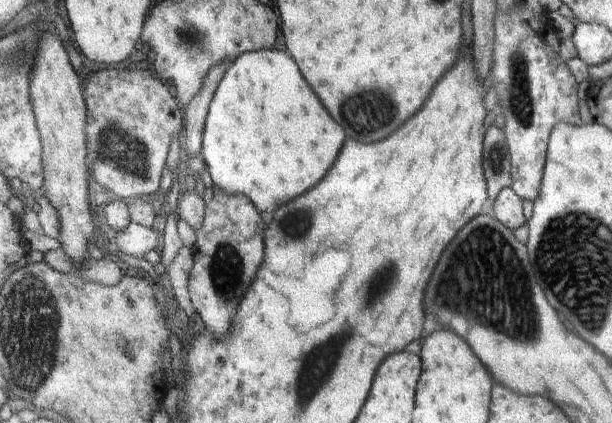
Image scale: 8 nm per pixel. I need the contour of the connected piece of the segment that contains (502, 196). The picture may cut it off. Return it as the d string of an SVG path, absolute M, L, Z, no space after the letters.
M510 186L502 188L491 203L494 218L510 231L523 226L526 221L521 211L521 202L522 200L511 190Z

